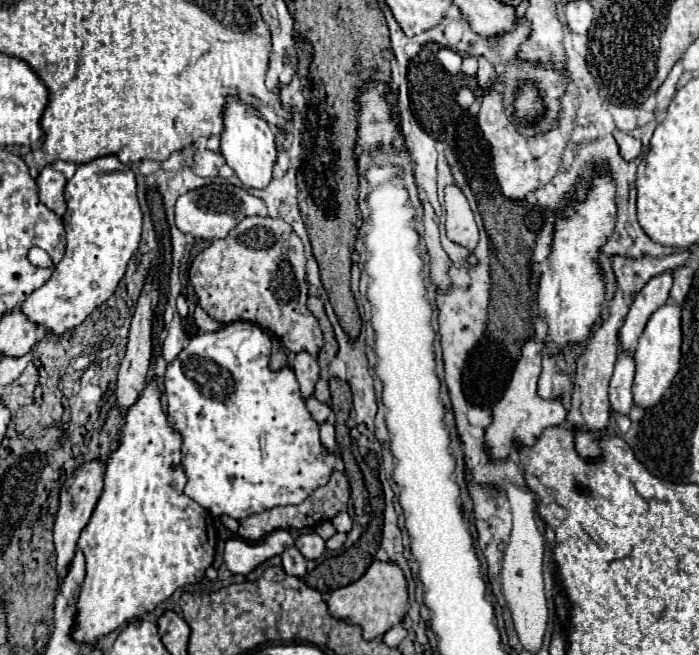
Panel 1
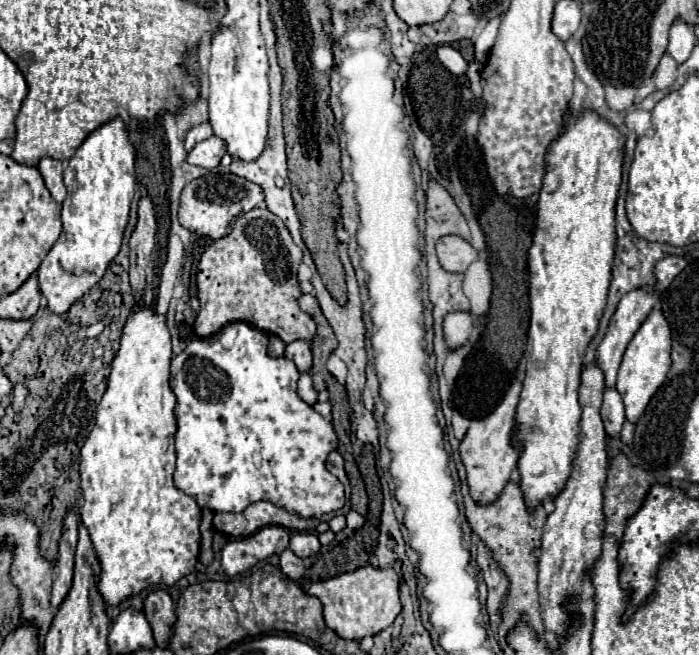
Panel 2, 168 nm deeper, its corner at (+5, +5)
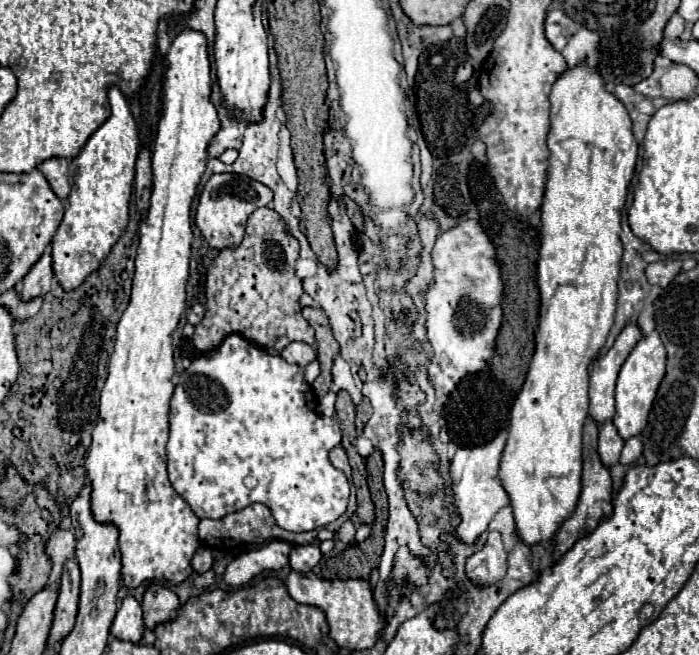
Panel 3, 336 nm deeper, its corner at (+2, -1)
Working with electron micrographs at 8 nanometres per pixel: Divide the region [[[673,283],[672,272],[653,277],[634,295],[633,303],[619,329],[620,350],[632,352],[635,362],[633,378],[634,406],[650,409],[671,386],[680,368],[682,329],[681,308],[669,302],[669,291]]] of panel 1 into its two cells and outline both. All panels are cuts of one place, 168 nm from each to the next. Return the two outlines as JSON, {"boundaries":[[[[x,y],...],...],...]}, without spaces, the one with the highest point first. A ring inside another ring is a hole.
{"boundaries":[[[[672,272],[653,277],[634,295],[633,303],[619,329],[620,350],[634,352],[646,323],[659,307],[669,303],[673,283]]],[[[669,302],[659,307],[645,325],[642,335],[639,336],[637,348],[632,352],[635,362],[633,378],[634,406],[643,410],[650,409],[671,386],[680,368],[682,346],[681,308],[678,304]]]]}

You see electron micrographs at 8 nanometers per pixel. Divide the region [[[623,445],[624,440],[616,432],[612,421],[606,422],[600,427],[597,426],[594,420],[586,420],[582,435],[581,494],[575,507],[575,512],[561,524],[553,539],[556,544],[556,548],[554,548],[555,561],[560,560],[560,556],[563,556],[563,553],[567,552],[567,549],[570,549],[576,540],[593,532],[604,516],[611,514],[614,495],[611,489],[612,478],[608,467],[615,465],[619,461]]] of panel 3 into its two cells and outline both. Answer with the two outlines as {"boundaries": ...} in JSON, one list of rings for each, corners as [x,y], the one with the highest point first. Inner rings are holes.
{"boundaries":[[[[586,420],[584,424],[584,430],[582,435],[582,479],[581,479],[581,494],[579,496],[579,501],[575,507],[575,512],[570,518],[567,518],[553,539],[556,544],[554,548],[554,560],[560,560],[560,556],[567,552],[567,549],[575,544],[576,540],[582,538],[599,525],[600,520],[604,516],[609,516],[612,512],[612,498],[614,495],[612,493],[612,478],[610,476],[609,468],[603,466],[603,462],[599,459],[599,454],[596,452],[596,446],[598,441],[599,427],[594,420]]],[[[612,421],[606,422],[599,427],[596,452],[599,454],[603,466],[610,467],[619,461],[623,445],[624,440],[616,432]]]]}

